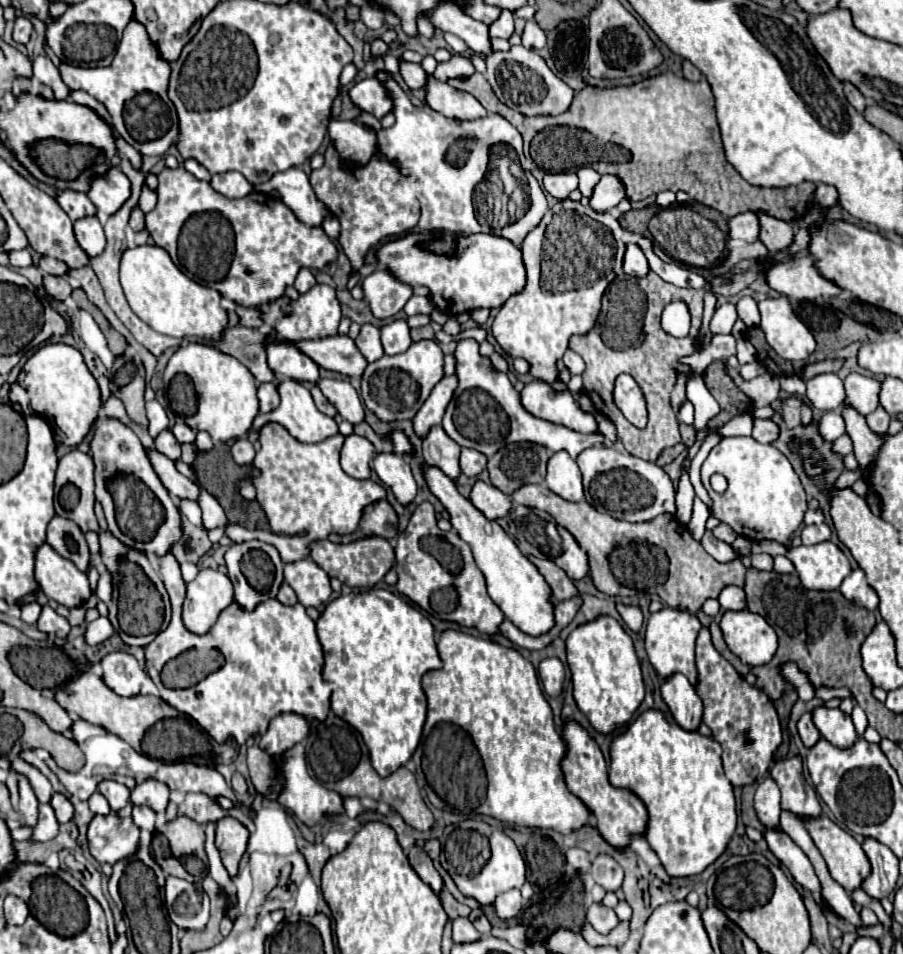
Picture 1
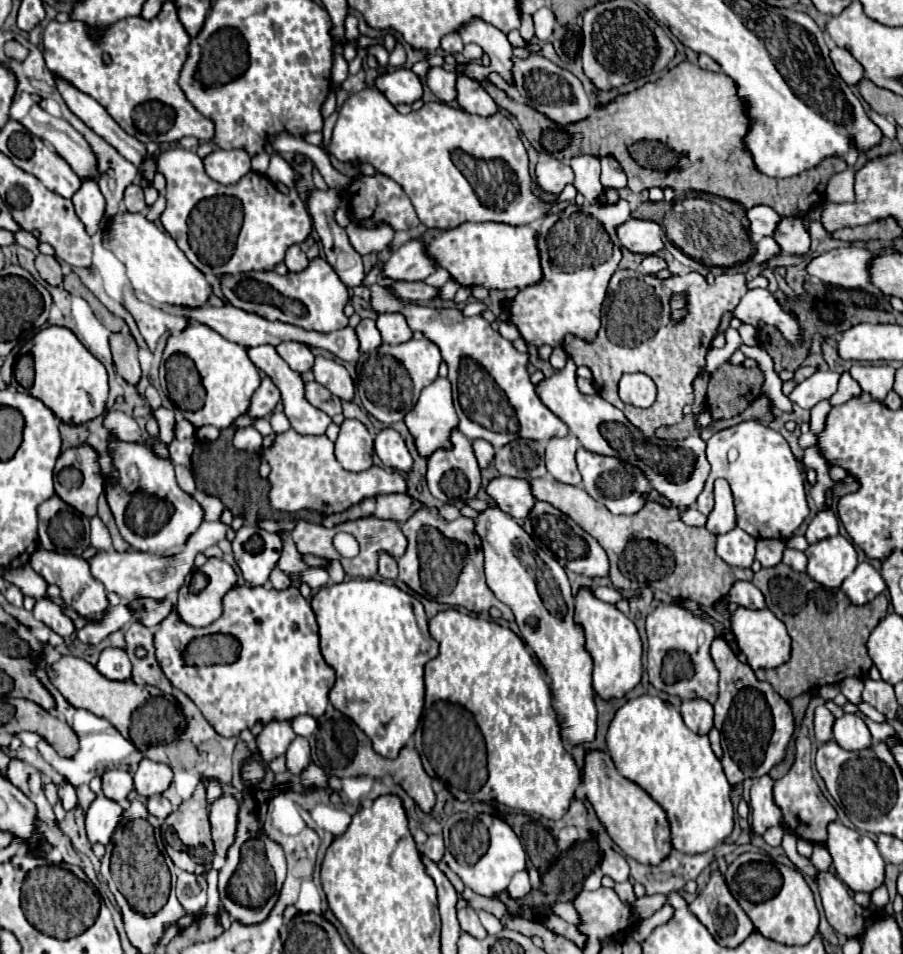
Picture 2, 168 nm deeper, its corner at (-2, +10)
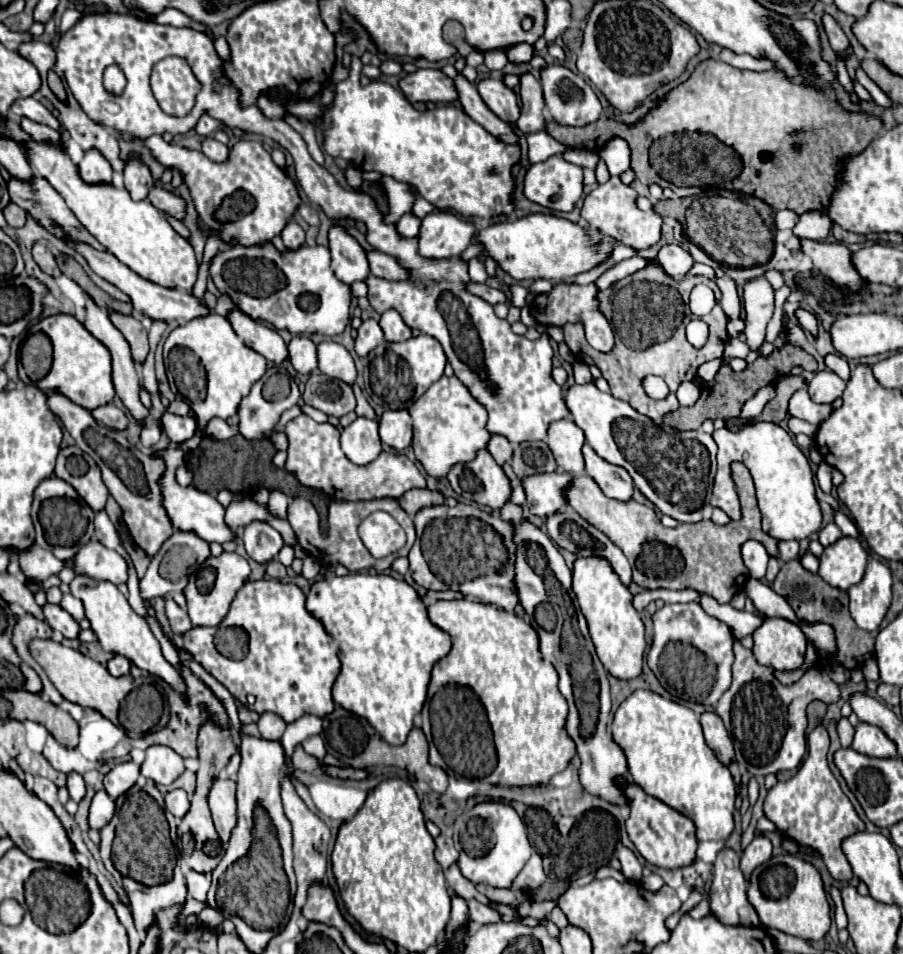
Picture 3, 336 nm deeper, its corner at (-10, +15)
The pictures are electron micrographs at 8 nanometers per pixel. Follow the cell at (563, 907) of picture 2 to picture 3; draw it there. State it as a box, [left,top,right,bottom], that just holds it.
[516,900,558,920]

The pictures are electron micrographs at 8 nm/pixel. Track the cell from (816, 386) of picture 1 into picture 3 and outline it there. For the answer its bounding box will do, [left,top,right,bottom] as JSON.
[808,370,846,404]

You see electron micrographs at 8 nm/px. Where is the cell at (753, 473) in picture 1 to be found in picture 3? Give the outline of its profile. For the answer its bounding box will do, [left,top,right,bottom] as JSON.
[710,422,822,540]

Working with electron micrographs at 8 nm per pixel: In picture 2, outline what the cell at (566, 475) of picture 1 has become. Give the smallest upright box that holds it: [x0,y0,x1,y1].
[546,435,582,485]

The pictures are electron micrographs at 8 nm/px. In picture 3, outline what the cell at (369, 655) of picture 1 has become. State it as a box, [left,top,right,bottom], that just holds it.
[306,574,450,746]

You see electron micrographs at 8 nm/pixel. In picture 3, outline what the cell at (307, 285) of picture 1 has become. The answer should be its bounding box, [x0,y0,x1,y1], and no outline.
[282,222,306,250]

